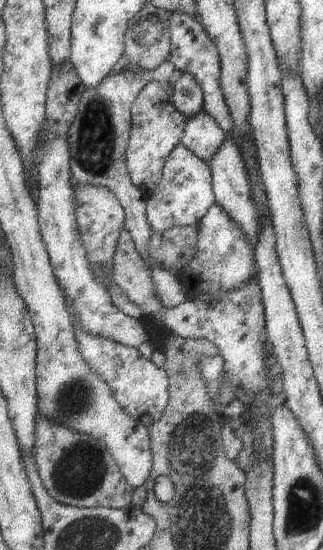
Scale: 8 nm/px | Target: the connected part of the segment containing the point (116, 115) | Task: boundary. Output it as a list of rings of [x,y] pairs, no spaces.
[[[167,60],[153,71],[141,70],[131,73],[127,68],[113,72],[99,87],[89,87],[80,101],[80,114],[77,116],[69,134],[72,154],[72,176],[77,184],[109,188],[116,194],[125,210],[125,228],[129,230],[135,246],[152,266],[152,278],[156,282],[161,304],[167,308],[179,307],[187,299],[185,284],[175,276],[175,272],[155,265],[149,255],[149,244],[154,231],[148,223],[148,209],[142,191],[132,182],[128,170],[128,149],[132,135],[132,107],[140,93],[152,81],[172,82],[179,74],[178,69]]]

